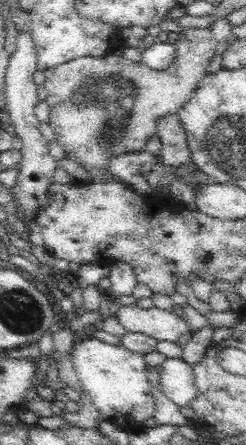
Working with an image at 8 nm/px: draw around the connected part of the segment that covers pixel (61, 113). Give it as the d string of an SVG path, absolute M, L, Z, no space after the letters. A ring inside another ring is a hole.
M182 28L182 32L178 32L178 39L176 40L174 46L177 50L177 55L175 61L163 71L150 70L144 61L131 61L129 59L118 57L116 55L104 55L104 56L81 56L75 58L74 60L68 60L64 64L58 64L57 67L48 69L45 71L45 82L43 83L43 88L47 92L45 98L48 106L50 107L49 112L49 125L54 131L56 141L65 150L66 158L70 158L76 161L84 169L106 169L108 168L112 158L122 156L124 152L126 153L136 153L144 150L148 140L151 136L157 133L157 120L163 119L166 115L176 115L178 110L186 104L187 100L190 100L196 84L200 82L200 79L205 75L204 70L214 54L216 54L216 46L218 46L218 41L212 35L209 29L202 28Z

